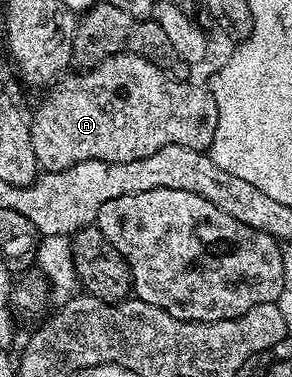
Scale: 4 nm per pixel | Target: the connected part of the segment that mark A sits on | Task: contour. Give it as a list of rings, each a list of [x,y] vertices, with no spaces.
[[[114,54],[85,72],[67,73],[59,77],[43,94],[46,95],[35,108],[34,118],[32,114],[29,124],[32,152],[36,152],[39,167],[46,172],[60,172],[84,160],[140,160],[169,146],[183,146],[206,152],[216,136],[218,109],[214,94],[209,88],[173,78],[139,54]]]

